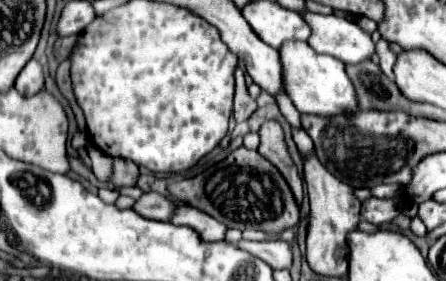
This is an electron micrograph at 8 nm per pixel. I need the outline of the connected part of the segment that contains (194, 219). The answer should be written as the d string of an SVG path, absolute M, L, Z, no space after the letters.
M180 205L178 211L176 211L176 215L170 221L174 225L192 227L202 237L202 241L206 241L206 243L224 241L226 231L228 231L226 225L222 225L220 221L216 221L208 213L204 213L200 209L194 209L194 207L188 207L188 205Z

